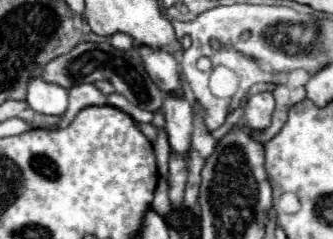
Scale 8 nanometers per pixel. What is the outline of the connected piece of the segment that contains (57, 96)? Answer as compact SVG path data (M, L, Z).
M33 79L27 85L27 103L43 115L63 115L67 111L67 91L59 85L49 85L43 79Z

